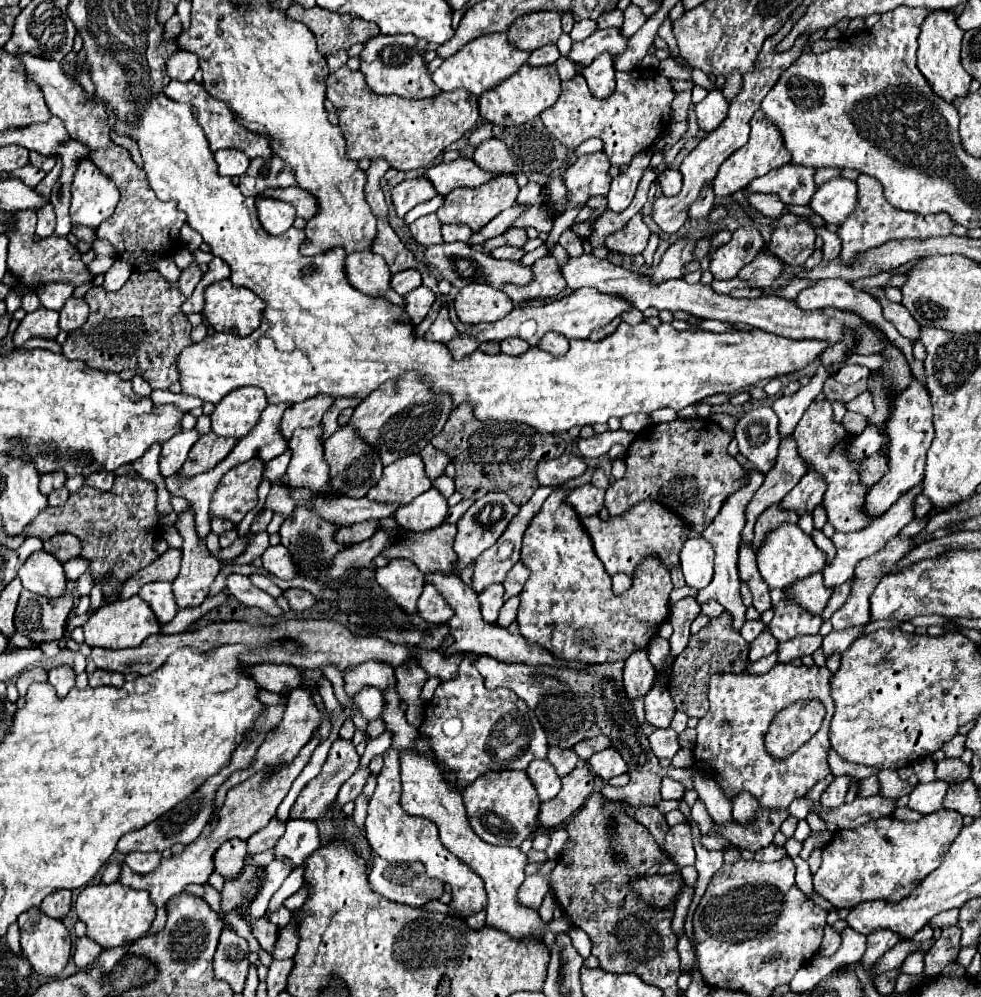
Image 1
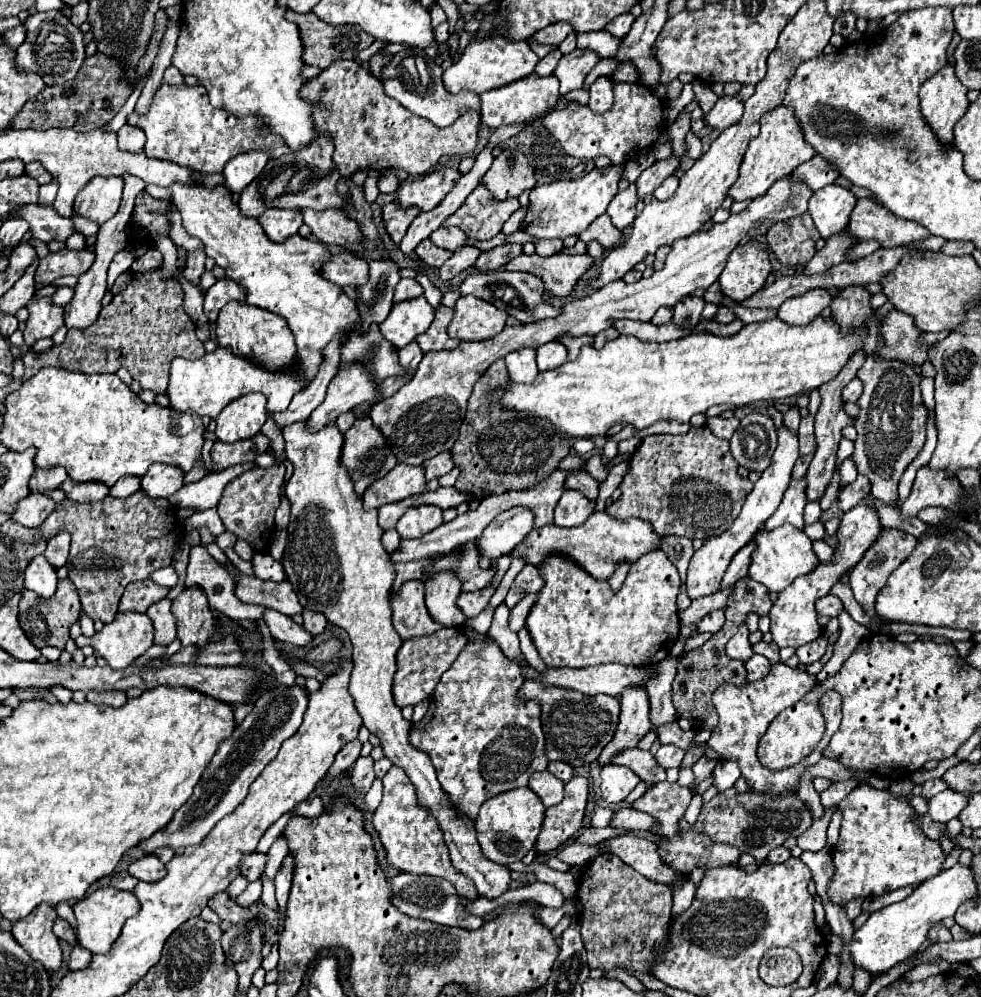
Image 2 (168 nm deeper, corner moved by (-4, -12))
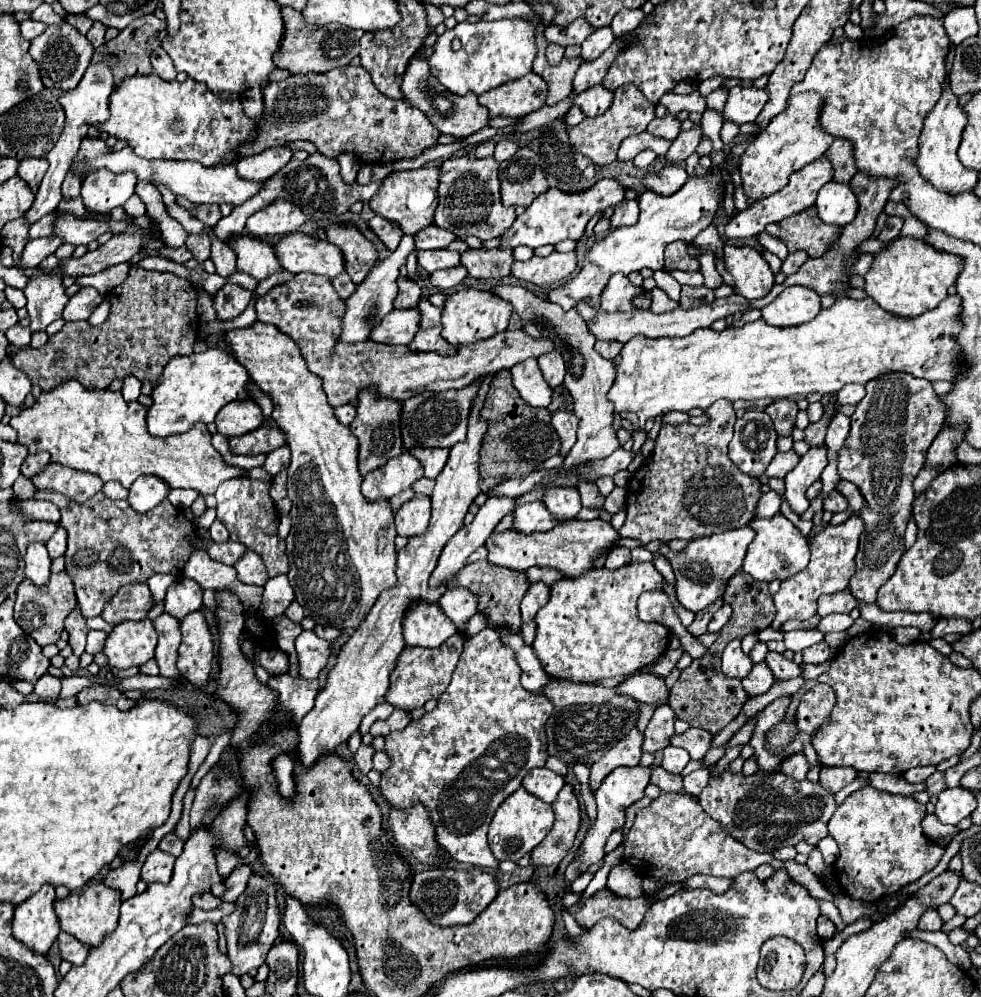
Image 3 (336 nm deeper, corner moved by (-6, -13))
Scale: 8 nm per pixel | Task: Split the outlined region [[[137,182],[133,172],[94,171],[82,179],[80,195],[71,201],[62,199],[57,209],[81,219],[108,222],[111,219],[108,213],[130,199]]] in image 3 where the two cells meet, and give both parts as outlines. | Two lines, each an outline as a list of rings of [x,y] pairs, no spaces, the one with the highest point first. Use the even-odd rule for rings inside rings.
[[[94,171],[82,179],[80,196],[88,212],[108,214],[130,199],[137,182],[133,172]]]
[[[80,195],[71,201],[65,201],[65,199],[62,199],[59,202],[59,205],[57,205],[57,209],[59,209],[59,211],[63,211],[64,213],[73,213],[75,217],[80,217],[81,219],[86,218],[89,220],[104,222],[108,222],[111,219],[110,215],[108,214],[94,214],[88,212]]]

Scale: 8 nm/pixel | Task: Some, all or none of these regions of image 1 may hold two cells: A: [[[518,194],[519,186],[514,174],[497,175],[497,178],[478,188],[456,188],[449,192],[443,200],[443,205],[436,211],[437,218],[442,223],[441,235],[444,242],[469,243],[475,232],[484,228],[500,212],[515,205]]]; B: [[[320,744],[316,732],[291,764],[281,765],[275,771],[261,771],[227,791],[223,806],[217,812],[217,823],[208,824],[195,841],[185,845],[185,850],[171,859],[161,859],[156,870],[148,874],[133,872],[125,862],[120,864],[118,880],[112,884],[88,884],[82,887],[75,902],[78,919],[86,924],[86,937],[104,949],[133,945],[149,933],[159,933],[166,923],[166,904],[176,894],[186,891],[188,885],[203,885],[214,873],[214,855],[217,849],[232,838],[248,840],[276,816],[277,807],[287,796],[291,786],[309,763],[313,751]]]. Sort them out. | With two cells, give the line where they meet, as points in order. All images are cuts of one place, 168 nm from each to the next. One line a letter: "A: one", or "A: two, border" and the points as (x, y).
A: two, border (442, 223), (463, 223), (473, 233)
B: two, border (115, 881), (128, 887), (144, 889), (149, 894), (155, 908), (150, 932)

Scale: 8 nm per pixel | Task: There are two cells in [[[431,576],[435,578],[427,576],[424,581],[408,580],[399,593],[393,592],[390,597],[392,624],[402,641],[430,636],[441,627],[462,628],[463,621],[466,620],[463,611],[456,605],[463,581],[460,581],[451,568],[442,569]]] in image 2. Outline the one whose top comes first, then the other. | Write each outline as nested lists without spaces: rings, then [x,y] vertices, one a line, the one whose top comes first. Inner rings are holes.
[[[442,569],[424,579],[425,607],[444,628],[462,628],[466,617],[456,605],[463,581],[453,569]]]
[[[424,581],[405,582],[399,593],[392,593],[390,606],[393,627],[402,641],[430,636],[442,627],[425,607]]]

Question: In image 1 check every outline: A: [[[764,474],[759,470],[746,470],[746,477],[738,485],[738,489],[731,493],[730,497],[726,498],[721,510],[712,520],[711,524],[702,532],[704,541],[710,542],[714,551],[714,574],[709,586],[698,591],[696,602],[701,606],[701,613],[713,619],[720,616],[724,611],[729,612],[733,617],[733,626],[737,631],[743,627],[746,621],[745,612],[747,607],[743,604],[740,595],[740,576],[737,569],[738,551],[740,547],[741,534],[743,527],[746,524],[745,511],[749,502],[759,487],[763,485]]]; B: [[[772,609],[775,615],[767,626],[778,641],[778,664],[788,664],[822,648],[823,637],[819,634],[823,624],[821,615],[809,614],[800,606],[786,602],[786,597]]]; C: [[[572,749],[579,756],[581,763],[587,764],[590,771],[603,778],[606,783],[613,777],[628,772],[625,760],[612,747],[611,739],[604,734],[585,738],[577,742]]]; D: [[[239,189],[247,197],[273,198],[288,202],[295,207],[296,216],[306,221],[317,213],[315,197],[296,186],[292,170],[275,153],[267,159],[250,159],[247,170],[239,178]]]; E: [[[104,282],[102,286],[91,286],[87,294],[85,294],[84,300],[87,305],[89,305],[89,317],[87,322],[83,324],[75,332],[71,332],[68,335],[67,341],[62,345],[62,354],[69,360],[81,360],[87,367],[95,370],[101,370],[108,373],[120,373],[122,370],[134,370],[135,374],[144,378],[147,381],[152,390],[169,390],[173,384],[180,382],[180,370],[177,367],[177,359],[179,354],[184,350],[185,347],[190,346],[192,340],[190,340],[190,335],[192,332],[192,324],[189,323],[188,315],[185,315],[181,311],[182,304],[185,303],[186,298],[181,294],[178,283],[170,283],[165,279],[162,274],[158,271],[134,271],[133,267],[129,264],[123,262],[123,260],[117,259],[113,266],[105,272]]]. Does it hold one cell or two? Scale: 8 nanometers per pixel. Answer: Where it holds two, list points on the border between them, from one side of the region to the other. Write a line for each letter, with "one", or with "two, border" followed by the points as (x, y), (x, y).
A: two, border (700, 605), (706, 600), (713, 598), (725, 610)
B: two, border (818, 634), (802, 634), (778, 642)
C: two, border (611, 747), (608, 746), (595, 751), (585, 762)
D: two, border (295, 186), (270, 187), (264, 189), (258, 196)
E: two, border (133, 270), (116, 290), (108, 290), (101, 287)

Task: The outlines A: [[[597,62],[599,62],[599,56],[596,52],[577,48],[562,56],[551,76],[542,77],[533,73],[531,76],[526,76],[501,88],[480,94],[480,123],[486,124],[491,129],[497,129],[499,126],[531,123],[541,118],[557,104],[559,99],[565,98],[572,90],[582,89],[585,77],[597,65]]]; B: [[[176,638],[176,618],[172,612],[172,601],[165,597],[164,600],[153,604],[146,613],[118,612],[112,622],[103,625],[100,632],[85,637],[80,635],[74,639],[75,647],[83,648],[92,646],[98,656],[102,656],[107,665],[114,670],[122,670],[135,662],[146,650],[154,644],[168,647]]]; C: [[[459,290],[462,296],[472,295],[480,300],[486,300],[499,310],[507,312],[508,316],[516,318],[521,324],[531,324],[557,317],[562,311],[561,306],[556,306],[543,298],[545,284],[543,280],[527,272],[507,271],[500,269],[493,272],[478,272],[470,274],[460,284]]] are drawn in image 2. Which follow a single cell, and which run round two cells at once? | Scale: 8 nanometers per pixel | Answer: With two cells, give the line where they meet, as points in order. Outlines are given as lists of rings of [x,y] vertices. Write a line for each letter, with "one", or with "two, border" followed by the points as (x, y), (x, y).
A: two, border (552, 75), (559, 82), (558, 91), (561, 97)
B: two, border (146, 612), (153, 626), (154, 643)
C: one

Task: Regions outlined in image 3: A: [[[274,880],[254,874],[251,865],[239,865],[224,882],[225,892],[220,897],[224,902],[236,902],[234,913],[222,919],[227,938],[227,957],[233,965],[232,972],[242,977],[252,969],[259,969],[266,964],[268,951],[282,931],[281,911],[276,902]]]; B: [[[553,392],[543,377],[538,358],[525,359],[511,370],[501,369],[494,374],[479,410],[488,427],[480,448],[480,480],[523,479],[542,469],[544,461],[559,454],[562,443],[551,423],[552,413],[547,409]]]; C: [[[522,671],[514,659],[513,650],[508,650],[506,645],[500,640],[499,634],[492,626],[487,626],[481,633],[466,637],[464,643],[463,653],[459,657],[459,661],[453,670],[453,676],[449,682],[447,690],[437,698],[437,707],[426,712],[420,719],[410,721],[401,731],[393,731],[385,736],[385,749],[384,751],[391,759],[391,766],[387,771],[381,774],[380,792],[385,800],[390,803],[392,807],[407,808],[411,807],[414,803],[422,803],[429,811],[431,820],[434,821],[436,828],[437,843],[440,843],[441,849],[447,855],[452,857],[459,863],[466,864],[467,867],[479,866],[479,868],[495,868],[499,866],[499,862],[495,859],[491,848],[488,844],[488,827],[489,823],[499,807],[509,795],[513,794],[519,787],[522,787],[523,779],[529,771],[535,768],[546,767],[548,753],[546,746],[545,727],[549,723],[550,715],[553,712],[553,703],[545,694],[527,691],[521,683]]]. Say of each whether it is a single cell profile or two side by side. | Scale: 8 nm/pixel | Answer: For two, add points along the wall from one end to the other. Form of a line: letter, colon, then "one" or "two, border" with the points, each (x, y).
A: two, border (254, 874), (248, 880), (246, 888), (236, 901)
B: two, border (510, 370), (512, 386), (518, 393), (531, 405), (537, 407), (544, 406), (546, 408)
C: one

